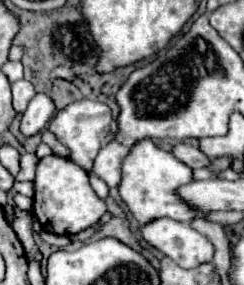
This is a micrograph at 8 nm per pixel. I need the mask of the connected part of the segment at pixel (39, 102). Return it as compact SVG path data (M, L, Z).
M44 92L36 94L30 100L30 104L28 104L28 108L26 108L24 116L22 116L20 128L22 128L24 136L32 136L32 134L44 130L46 124L50 122L50 118L52 118L54 110L56 110L54 100L48 94L44 94Z

